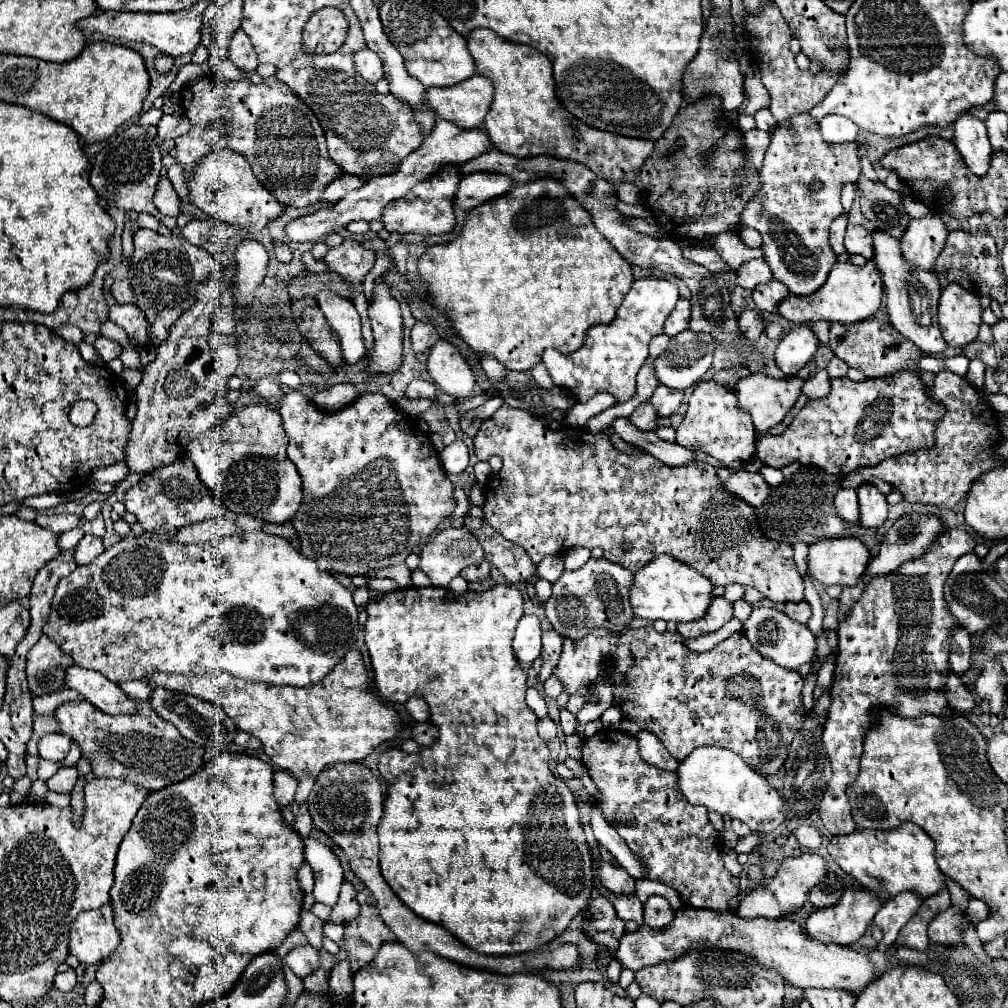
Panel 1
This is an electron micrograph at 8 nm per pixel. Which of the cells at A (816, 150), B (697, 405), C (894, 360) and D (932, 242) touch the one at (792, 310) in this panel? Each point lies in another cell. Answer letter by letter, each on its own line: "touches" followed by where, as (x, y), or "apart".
A: touches (820, 286)
B: apart
C: touches (853, 324)
D: apart

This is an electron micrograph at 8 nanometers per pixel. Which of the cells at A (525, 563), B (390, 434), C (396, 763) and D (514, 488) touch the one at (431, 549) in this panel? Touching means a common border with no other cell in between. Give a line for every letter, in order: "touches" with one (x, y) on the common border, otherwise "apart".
A: touches (475, 536)
B: touches (428, 538)
C: touches (439, 586)
D: apart

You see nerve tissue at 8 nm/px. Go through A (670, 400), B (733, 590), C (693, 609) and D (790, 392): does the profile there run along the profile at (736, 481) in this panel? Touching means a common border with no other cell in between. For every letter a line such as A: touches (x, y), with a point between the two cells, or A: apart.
A: apart
B: apart
C: apart
D: apart

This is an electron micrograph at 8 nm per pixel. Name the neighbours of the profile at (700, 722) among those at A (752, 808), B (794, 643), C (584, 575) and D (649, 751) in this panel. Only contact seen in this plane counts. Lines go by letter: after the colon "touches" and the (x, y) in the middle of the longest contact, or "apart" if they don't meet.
A: touches (732, 751)
B: touches (763, 655)
C: touches (595, 629)
D: touches (662, 743)

